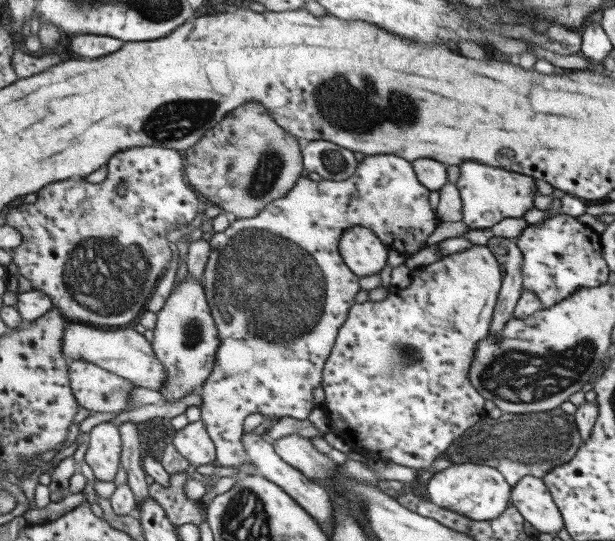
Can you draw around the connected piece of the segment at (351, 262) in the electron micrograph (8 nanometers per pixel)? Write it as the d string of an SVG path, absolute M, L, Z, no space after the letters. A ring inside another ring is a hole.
M356 225L340 241L342 257L360 278L380 273L388 263L389 248L372 229Z

